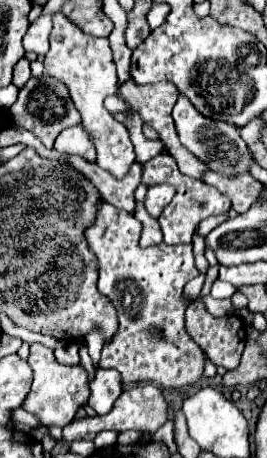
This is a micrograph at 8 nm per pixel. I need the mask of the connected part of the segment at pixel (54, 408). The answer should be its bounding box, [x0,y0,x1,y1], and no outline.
[23,344,89,426]

